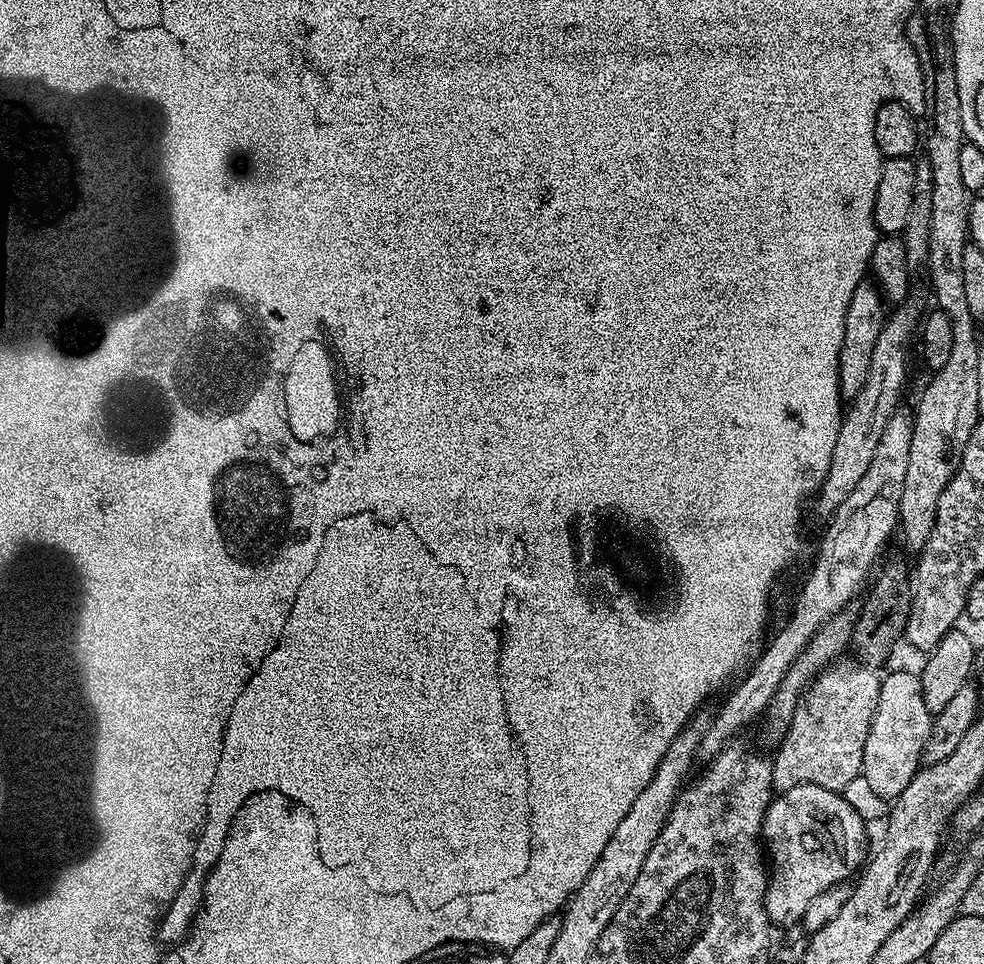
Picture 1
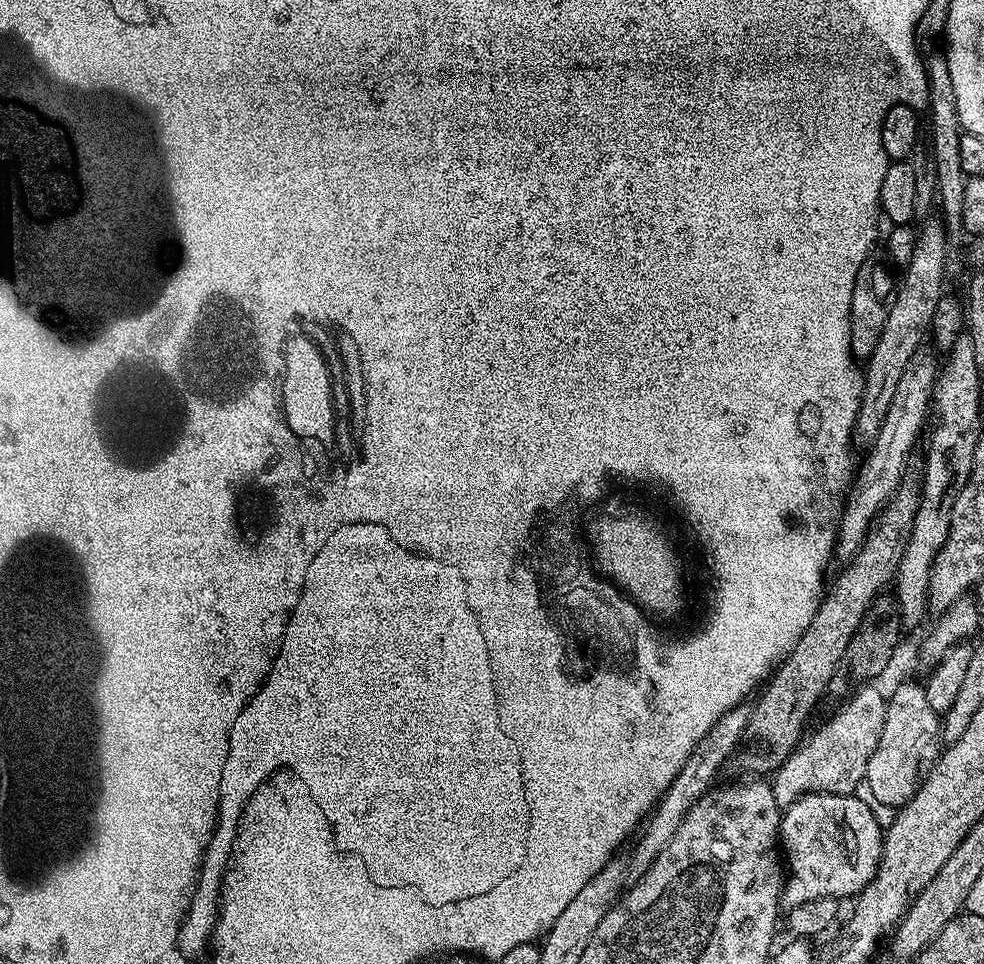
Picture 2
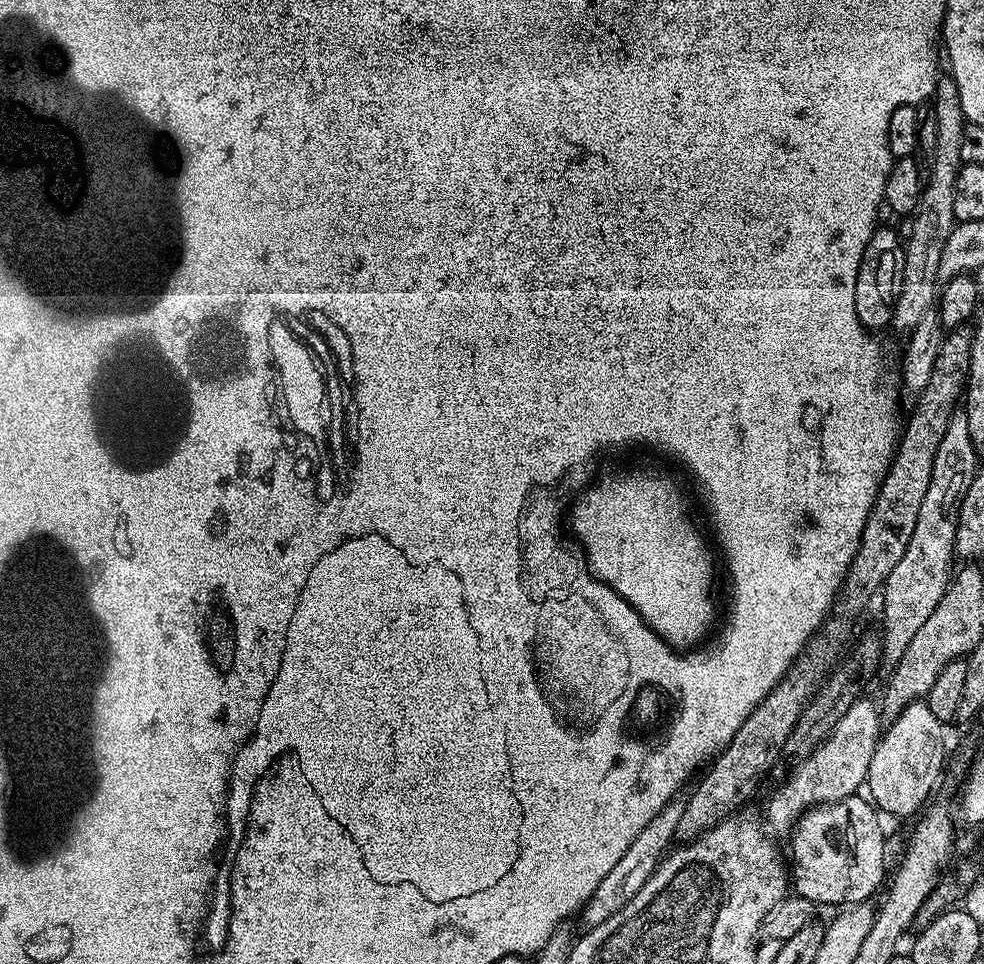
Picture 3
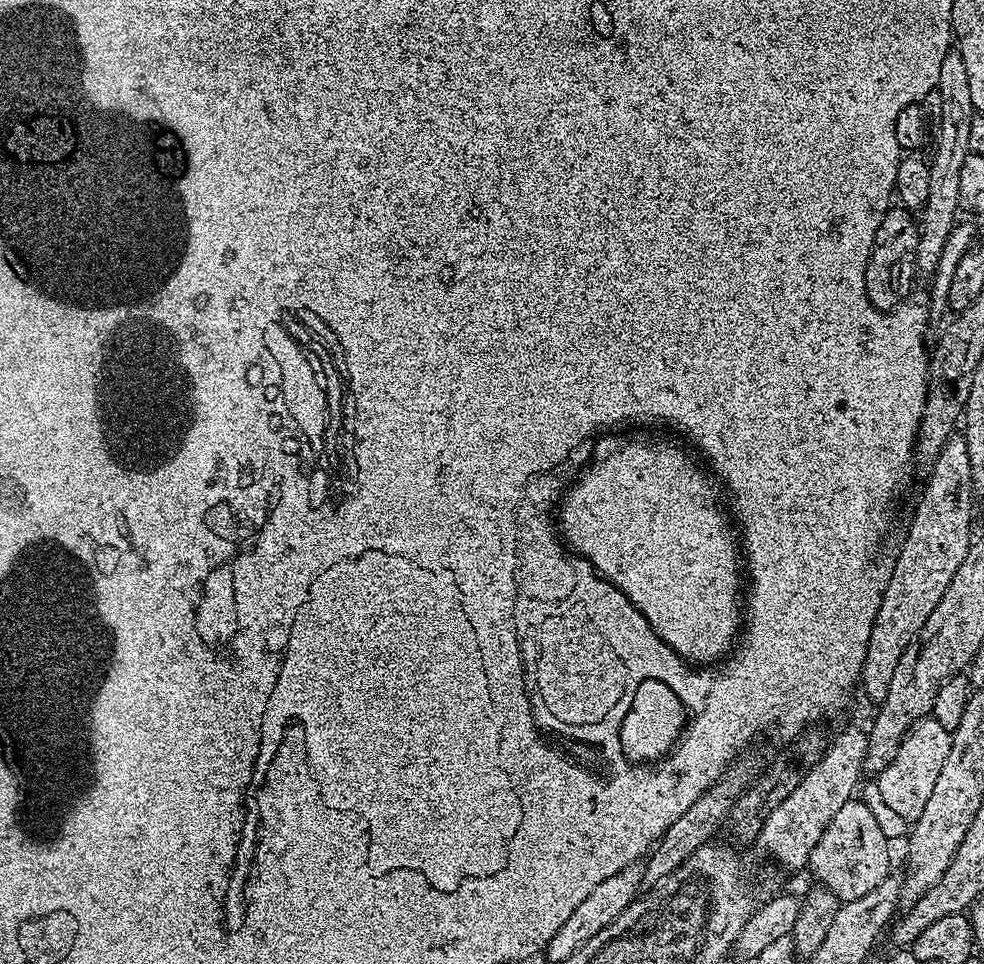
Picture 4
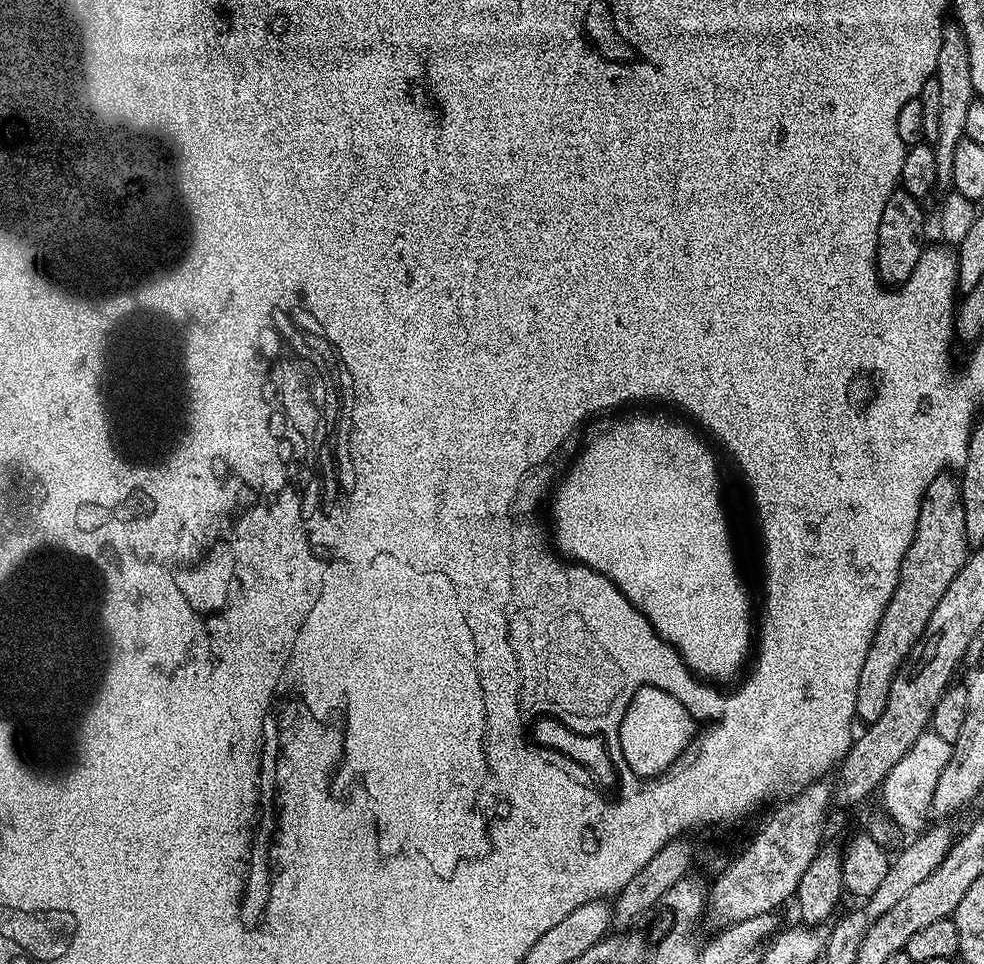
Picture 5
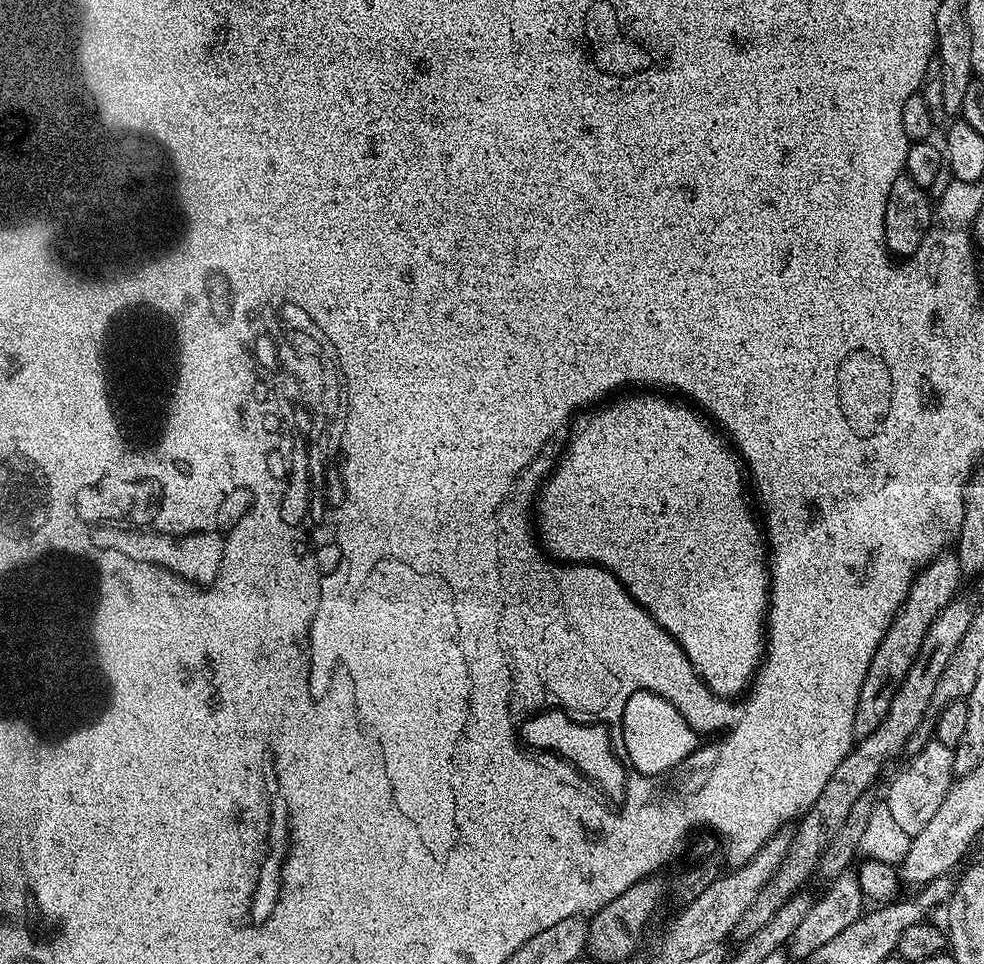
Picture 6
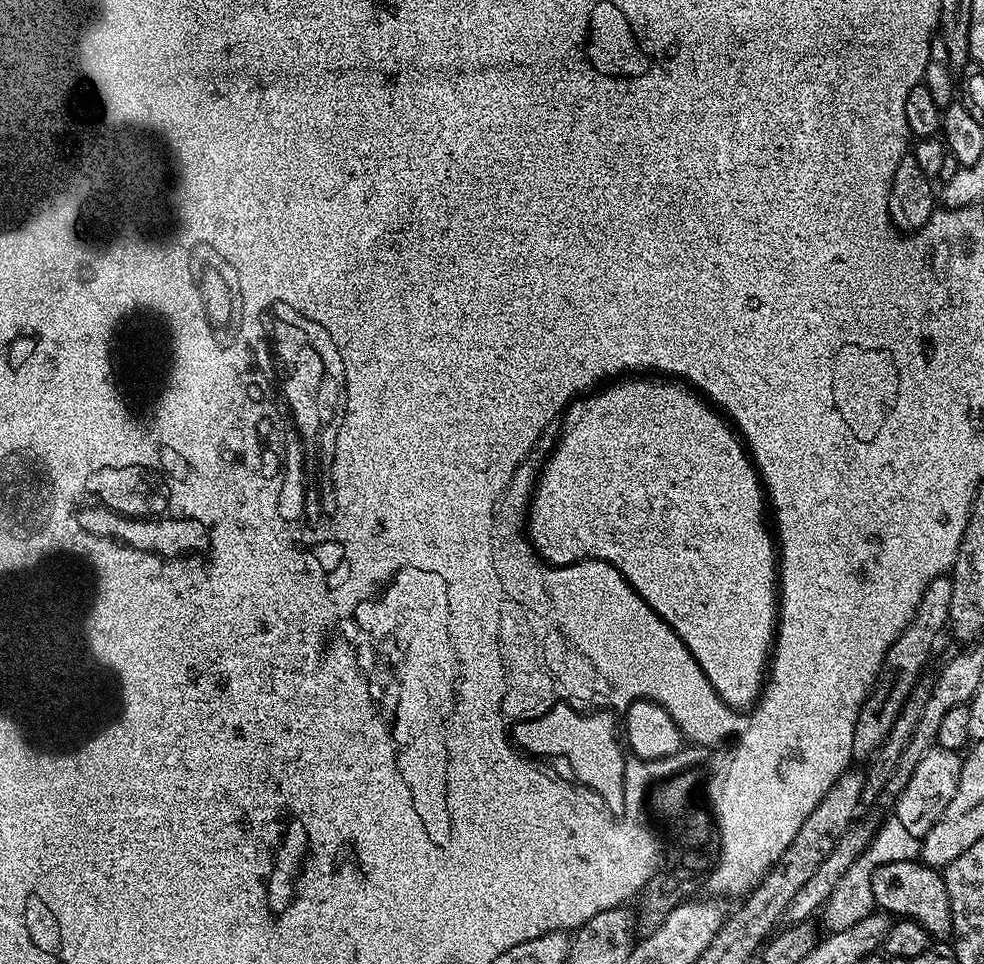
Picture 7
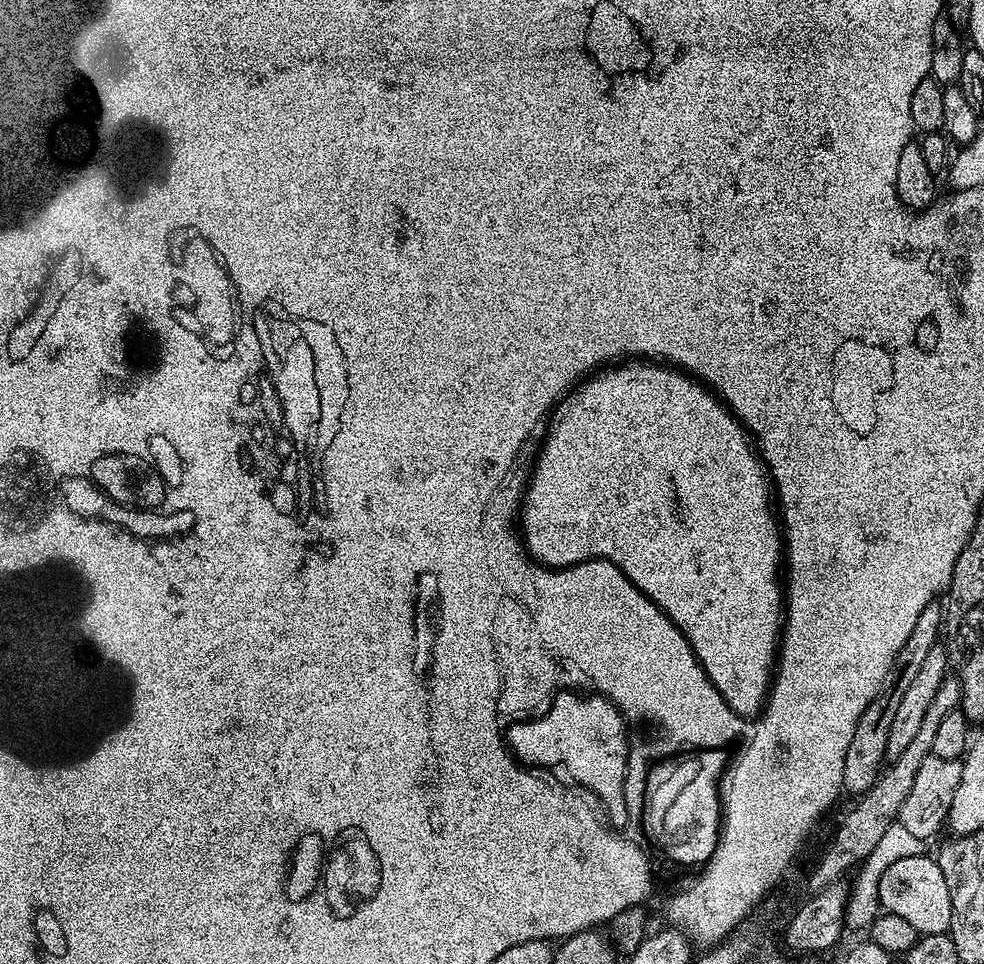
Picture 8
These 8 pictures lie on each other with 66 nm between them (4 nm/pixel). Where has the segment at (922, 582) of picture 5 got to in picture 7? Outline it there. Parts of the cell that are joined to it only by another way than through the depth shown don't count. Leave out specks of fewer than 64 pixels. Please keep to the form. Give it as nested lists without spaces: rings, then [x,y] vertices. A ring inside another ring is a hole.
[[[947,575],[935,576],[930,586],[926,586],[911,622],[905,626],[902,634],[898,634],[898,638],[890,646],[884,664],[880,668],[880,675],[876,677],[876,683],[868,692],[866,702],[858,714],[858,722],[854,726],[852,754],[857,761],[867,761],[876,749],[882,746],[882,742],[890,734],[890,726],[894,726],[898,714],[904,709],[904,701],[921,679],[920,671],[923,670],[924,663],[927,662],[928,655],[931,654],[932,647],[936,644],[936,635],[944,627],[946,629],[949,627],[951,589],[952,582]]]

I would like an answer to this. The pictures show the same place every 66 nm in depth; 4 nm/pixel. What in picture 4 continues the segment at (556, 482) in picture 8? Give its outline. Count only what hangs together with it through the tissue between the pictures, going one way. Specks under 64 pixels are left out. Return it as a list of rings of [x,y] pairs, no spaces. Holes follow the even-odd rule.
[[[616,434],[601,435],[593,444],[591,460],[585,464],[584,471],[576,477],[571,487],[563,493],[563,495],[565,494],[564,501],[558,504],[558,528],[560,524],[560,532],[564,535],[563,543],[569,549],[574,550],[575,555],[581,556],[583,560],[589,560],[593,569],[603,579],[610,581],[614,587],[623,589],[628,586],[624,584],[636,584],[634,600],[637,605],[642,606],[646,622],[653,630],[661,634],[672,632],[670,643],[673,650],[680,655],[681,660],[688,662],[688,652],[716,652],[716,662],[723,661],[733,651],[738,640],[738,633],[742,628],[742,592],[740,596],[740,572],[736,569],[738,544],[737,541],[736,544],[732,541],[733,525],[730,520],[730,525],[728,525],[723,510],[716,505],[716,496],[712,493],[713,481],[703,467],[700,469],[692,461],[693,453],[691,451],[689,451],[690,453],[683,452],[678,445],[671,444],[668,440],[643,440],[640,436],[612,435]]]

